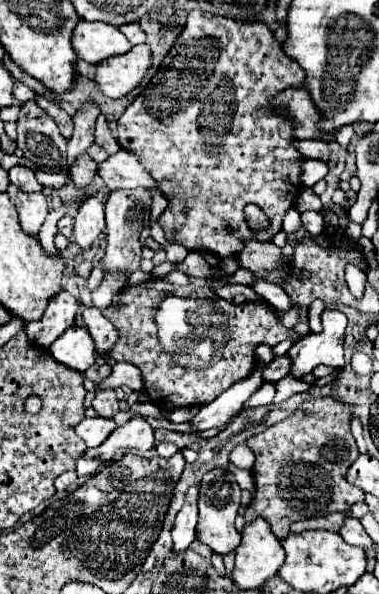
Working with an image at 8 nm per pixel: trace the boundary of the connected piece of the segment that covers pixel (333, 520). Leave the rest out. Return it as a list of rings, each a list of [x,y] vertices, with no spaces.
[[[332,513],[332,515],[324,515],[324,517],[312,517],[312,519],[304,519],[304,521],[296,521],[290,525],[292,533],[300,533],[306,529],[328,529],[328,531],[338,531],[344,523],[344,515],[342,513]]]

